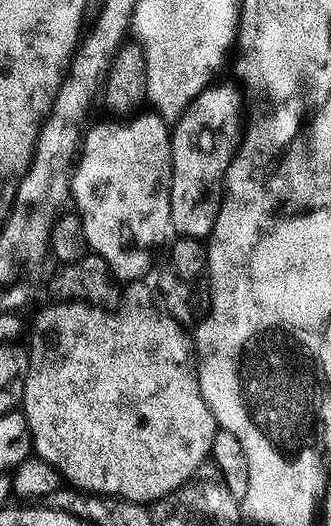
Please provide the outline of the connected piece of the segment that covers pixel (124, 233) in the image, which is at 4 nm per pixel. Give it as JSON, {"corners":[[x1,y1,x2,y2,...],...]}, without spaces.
{"corners":[[139,113,130,121,99,123,81,139,81,150,71,172,74,210,83,221,88,248,100,255,120,281,139,281,151,267,155,247,168,242,171,226,171,137,168,124,158,113]]}

